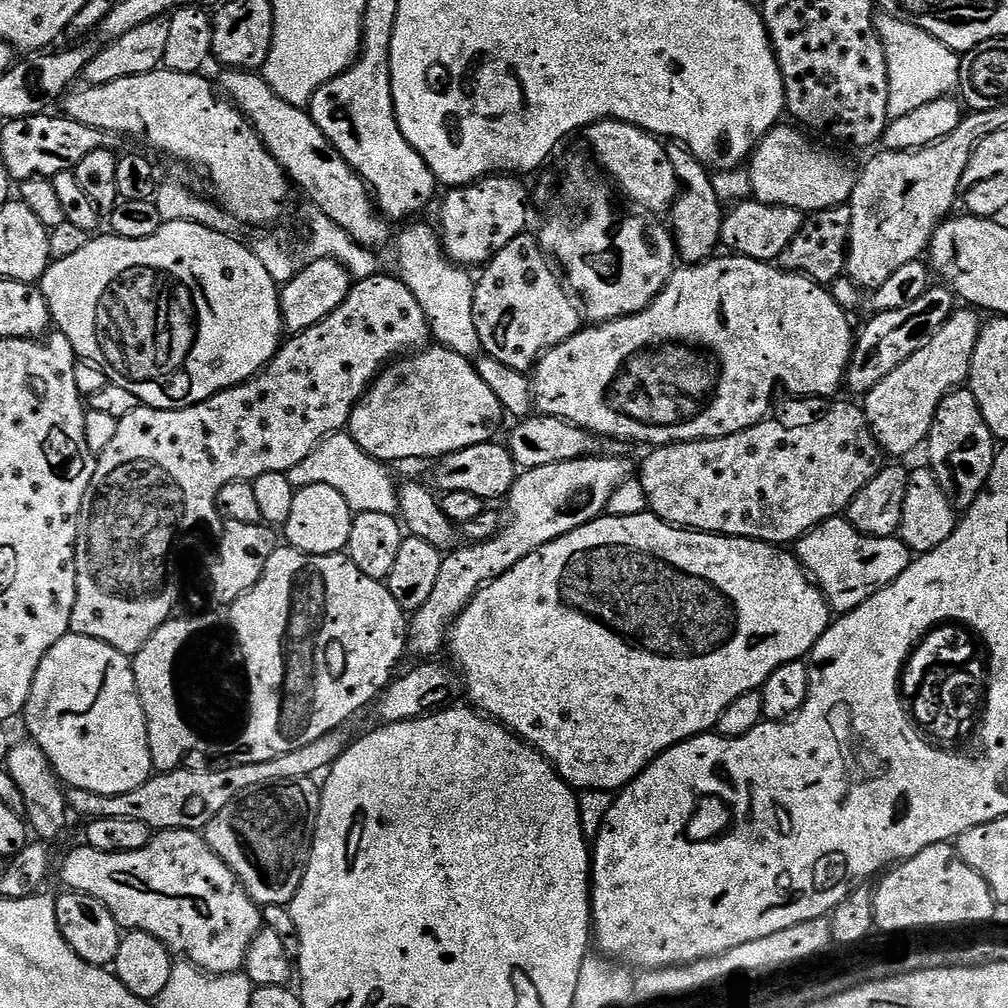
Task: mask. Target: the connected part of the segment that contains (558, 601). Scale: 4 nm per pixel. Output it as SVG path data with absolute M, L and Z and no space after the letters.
M651 511L630 518L605 514L526 554L526 558L506 570L506 574L483 585L461 616L456 617L452 631L448 633L446 652L452 655L451 663L462 677L463 691L465 688L472 699L469 700L471 707L503 724L508 731L539 750L556 768L556 773L573 788L597 788L615 793L642 775L667 748L694 736L711 733L726 706L730 706L734 698L742 698L742 694L759 692L778 666L804 660L833 619L828 599L804 571L803 564L783 547L741 536L717 536L715 532L678 528L659 520Z

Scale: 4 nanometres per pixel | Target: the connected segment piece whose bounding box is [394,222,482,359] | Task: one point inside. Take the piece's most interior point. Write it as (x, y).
(445, 290)

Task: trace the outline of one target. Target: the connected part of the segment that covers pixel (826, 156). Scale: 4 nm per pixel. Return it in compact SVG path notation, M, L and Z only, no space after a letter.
M781 122L771 128L750 157L746 171L750 174L752 196L762 204L793 208L805 214L848 204L856 185L857 169L852 169L830 149L819 148L807 131L787 123Z

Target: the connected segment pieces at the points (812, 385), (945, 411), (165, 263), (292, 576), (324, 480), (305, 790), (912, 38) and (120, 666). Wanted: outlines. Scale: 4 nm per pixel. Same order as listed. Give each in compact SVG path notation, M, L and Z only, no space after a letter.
M717 255L700 264L677 267L666 286L652 299L650 306L646 306L646 310L617 320L608 320L605 324L581 327L569 340L545 352L534 369L535 407L543 415L562 418L602 438L614 436L618 440L633 440L636 444L663 446L684 444L687 440L713 440L752 428L769 415L768 407L772 404L772 391L775 390L776 383L784 384L785 390L796 396L835 397L835 392L845 387L848 363L852 357L854 328L852 332L852 324L848 321L851 320L849 313L838 306L838 302L834 302L831 291L825 285L816 283L808 276L802 276L799 272L785 272L775 263L752 260L749 256L724 255L728 256Z
M961 386L945 394L943 402L934 414L932 429L926 441L927 448L927 463L938 478L942 490L952 501L953 508L968 509L987 486L998 451L998 441L990 426L986 426L986 418L982 418L978 398L974 398L971 388Z
M165 222L150 238L137 240L127 240L115 234L107 235L97 235L89 239L88 244L82 246L78 254L70 254L70 258L53 260L38 287L50 306L53 325L69 340L77 357L98 365L110 384L122 386L122 390L130 390L130 394L134 394L134 398L138 398L141 405L158 410L178 410L200 404L228 388L245 384L275 358L286 332L280 313L280 288L274 278L270 278L266 266L262 266L262 262L249 245L247 248L242 241L235 240L235 235L198 226L198 222Z
M277 546L274 554L270 554L270 562L266 562L266 570L262 570L262 578L258 578L256 585L245 596L235 600L233 604L221 607L219 611L228 618L230 632L236 632L236 616L240 616L240 612L244 612L244 616L264 616L264 620L256 620L256 624L292 624L292 644L288 644L288 648L292 648L292 656L288 656L288 708L284 708L284 740L276 740L276 744L280 744L280 748L302 750L302 746L310 746L310 742L314 742L314 738L322 738L322 734L330 734L330 730L345 727L349 723L348 719L355 712L362 711L368 703L369 707L392 683L398 672L396 667L399 666L400 659L403 658L404 652L406 653L408 648L410 620L402 610L402 606L398 606L398 602L394 602L394 594L390 594L387 583L374 578L366 578L366 574L362 574L362 570L358 570L358 566L354 566L354 562L347 554L315 556L300 552L297 548Z
M342 431L335 432L333 436L328 436L324 439L312 453L306 458L302 458L302 462L298 462L298 466L291 468L286 475L293 488L297 490L306 486L318 486L319 484L334 486L334 490L338 490L338 494L342 494L342 498L346 498L346 502L352 507L353 513L365 512L366 514L390 514L391 516L396 516L400 511L400 493L397 481L392 481L392 476L388 473L388 469L390 468L387 463L376 460L366 450L362 450L358 446L358 442L347 431Z
M290 778L242 790L203 829L208 845L230 866L240 885L258 905L291 905L310 862L316 819L320 816L319 783L312 778Z
M880 14L874 25L886 54L888 70L888 115L892 120L926 106L938 98L957 91L960 82L961 57L950 46L934 38L926 30L896 16Z
M73 636L63 638L42 658L34 686L22 713L30 740L42 750L53 771L68 788L81 788L99 796L121 796L126 790L138 790L153 775L150 742L142 702L138 698L136 675L132 660L114 646L94 638Z

